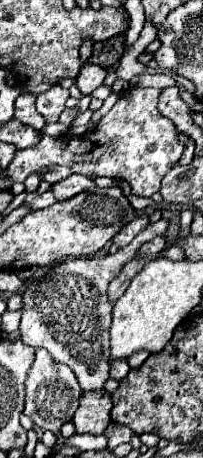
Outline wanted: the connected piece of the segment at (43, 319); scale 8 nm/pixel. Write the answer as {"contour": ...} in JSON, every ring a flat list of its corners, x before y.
{"contour":[[160,219,154,225,148,225,128,247,118,249,114,255,104,255,104,257,86,257,86,259,68,259,62,261,58,265,50,265,50,267,40,267,32,281,28,281,26,291,22,295,24,299,24,307,22,307,22,321,20,321,20,337,26,345,32,347,44,347,50,351,52,359,56,363,64,363,68,365,78,381,84,393,88,391,100,391,104,387,104,383,108,381,108,371,110,371,110,363,108,363,108,351,110,351,110,313,112,313,112,303,106,299,106,287,108,283,116,277,116,273,120,271,120,267,132,259,132,255,136,255,136,251,142,247,142,243,150,241,156,235,166,233,168,229,168,221]]}

